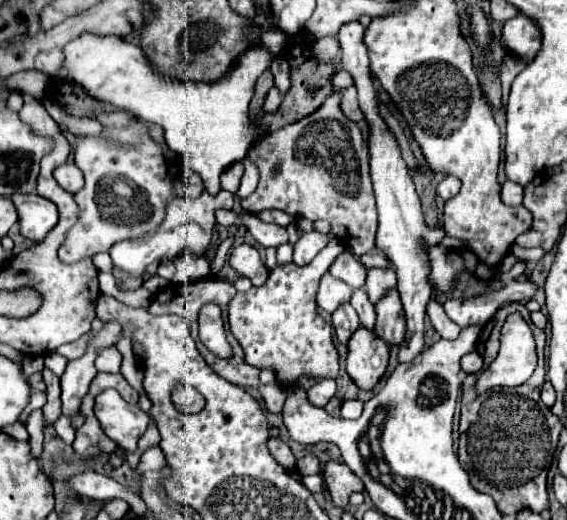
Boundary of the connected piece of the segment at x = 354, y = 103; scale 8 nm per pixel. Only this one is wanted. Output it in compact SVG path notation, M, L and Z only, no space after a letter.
M350 86L350 88L340 88L340 90L334 90L334 92L340 92L340 108L344 110L344 116L348 116L350 120L354 122L360 122L364 116L358 108L358 98L356 98L356 88Z

